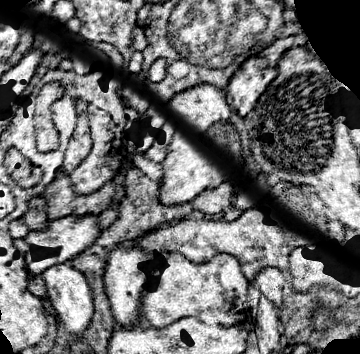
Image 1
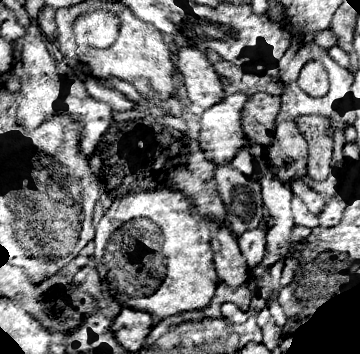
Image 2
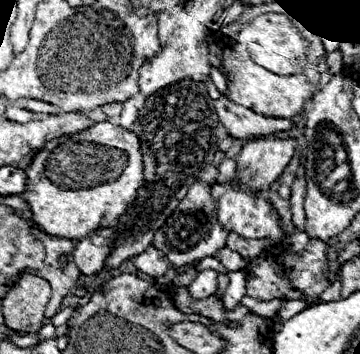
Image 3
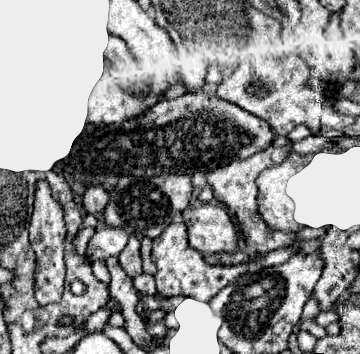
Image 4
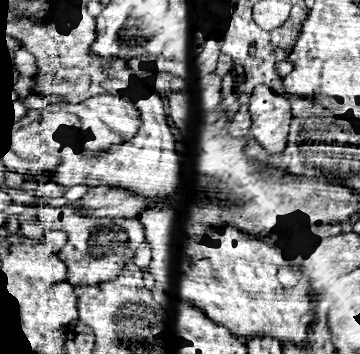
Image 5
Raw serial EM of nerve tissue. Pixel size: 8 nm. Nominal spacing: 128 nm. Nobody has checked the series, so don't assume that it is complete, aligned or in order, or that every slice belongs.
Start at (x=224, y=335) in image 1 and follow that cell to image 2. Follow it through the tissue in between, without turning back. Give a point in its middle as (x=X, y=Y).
(x=236, y=35)

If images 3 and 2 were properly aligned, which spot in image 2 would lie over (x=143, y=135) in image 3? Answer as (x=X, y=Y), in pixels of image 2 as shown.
(x=128, y=198)

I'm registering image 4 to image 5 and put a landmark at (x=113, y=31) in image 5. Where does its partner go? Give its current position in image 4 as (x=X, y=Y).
(x=286, y=301)

